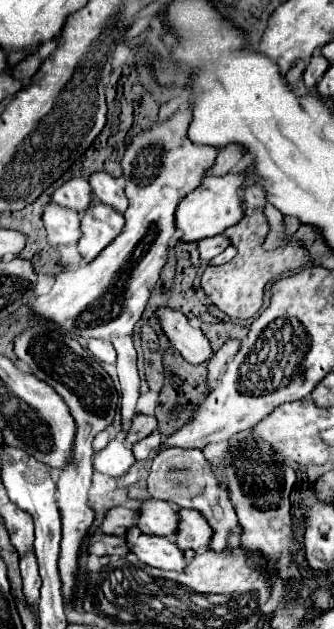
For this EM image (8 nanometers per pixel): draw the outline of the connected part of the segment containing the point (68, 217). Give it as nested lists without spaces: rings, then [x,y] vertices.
[[[49,201],[45,205],[43,223],[47,229],[49,243],[53,247],[57,247],[61,243],[77,243],[81,237],[79,221],[81,221],[81,217],[77,211],[69,211],[67,207],[57,207],[57,203],[53,203],[53,201]]]

